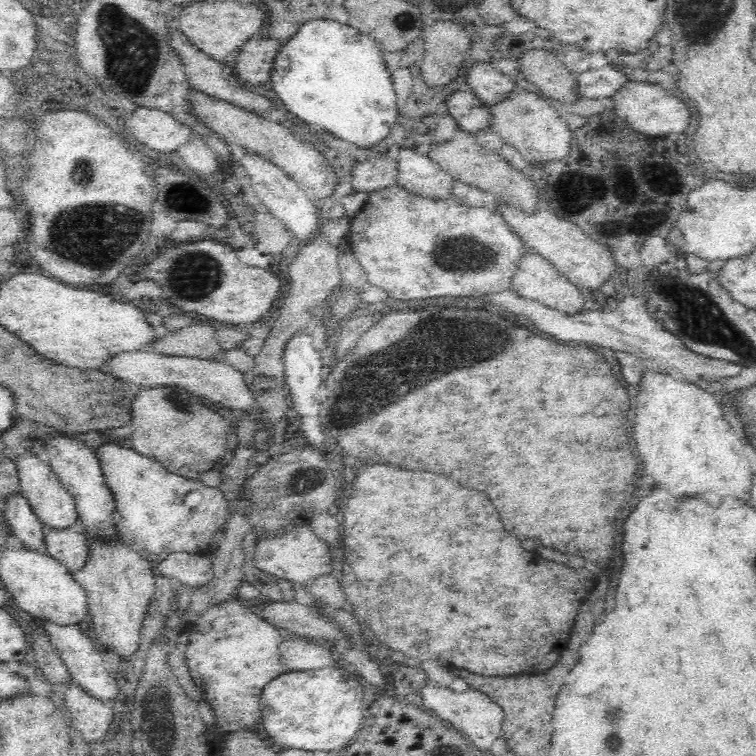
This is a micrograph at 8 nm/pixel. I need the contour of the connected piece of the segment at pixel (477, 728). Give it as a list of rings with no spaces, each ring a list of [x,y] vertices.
[[[427,683],[413,697],[426,710],[433,712],[445,723],[462,732],[463,737],[481,752],[489,752],[494,746],[494,740],[503,736],[505,714],[503,707],[494,702],[487,694],[473,689],[456,693],[448,687],[433,687]]]

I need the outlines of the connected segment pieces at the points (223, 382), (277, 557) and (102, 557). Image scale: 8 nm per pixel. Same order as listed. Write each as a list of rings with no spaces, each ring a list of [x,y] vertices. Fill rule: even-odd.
[[[140,349],[118,352],[112,358],[108,358],[104,366],[105,372],[112,374],[118,380],[141,385],[142,388],[156,386],[187,388],[189,392],[194,392],[196,397],[213,404],[223,412],[239,410],[247,414],[258,409],[258,403],[253,398],[252,391],[248,389],[242,373],[228,362],[214,363],[214,361],[202,360],[198,357],[175,357]]]
[[[288,521],[292,523],[291,530],[276,534],[272,538],[257,539],[256,554],[253,559],[260,570],[305,588],[314,578],[317,579],[332,572],[335,553],[324,539],[315,534],[307,521],[301,526],[293,524],[293,521]]]
[[[88,536],[90,556],[84,568],[75,572],[73,579],[86,591],[89,612],[92,614],[96,633],[96,646],[101,650],[112,651],[122,659],[129,659],[140,646],[140,630],[149,610],[156,585],[153,574],[153,559],[145,560],[130,549],[122,538],[116,548]]]

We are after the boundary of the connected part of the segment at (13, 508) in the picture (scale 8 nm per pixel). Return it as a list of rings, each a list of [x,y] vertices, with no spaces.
[[[18,493],[6,499],[3,512],[11,532],[18,536],[25,549],[47,554],[44,526],[31,510],[26,497]]]

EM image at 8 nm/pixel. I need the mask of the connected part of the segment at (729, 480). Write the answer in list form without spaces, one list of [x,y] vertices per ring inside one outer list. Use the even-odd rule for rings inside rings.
[[[644,371],[642,382],[639,382],[642,392],[638,398],[636,420],[634,420],[634,440],[638,444],[640,458],[644,462],[646,476],[652,476],[652,482],[658,488],[668,492],[676,492],[680,498],[704,498],[710,504],[720,504],[724,498],[744,498],[748,500],[752,490],[752,468],[746,456],[744,444],[734,434],[732,426],[724,422],[722,408],[716,401],[716,396],[702,390],[694,383],[675,379],[668,373]]]

